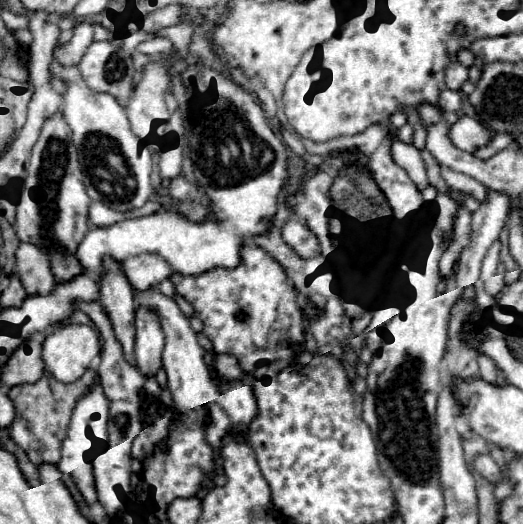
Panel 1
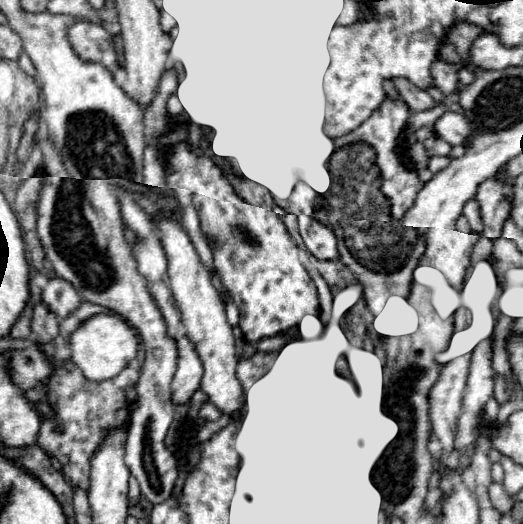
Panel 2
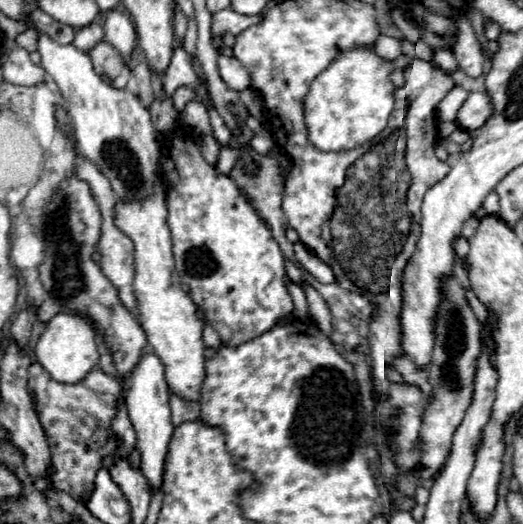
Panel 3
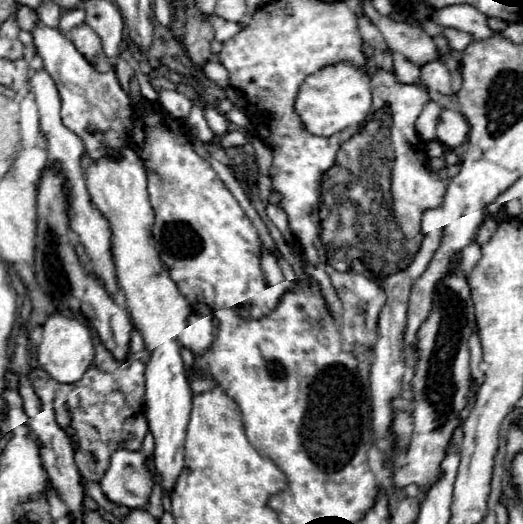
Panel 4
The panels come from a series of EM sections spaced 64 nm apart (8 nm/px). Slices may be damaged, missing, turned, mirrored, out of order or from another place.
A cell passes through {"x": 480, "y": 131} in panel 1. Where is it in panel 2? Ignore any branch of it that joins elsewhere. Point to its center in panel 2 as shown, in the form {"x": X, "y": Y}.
{"x": 453, "y": 127}

